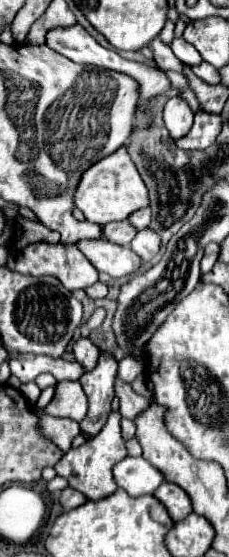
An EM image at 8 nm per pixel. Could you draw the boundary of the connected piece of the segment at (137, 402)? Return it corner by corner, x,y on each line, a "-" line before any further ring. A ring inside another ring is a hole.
116,377
116,397
120,399
120,413
122,417
128,417
128,419
136,419
136,415
140,411
144,411
150,403
150,399
142,397
142,395
136,395
132,385
130,383
124,383
120,377

